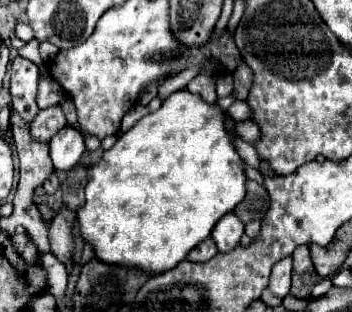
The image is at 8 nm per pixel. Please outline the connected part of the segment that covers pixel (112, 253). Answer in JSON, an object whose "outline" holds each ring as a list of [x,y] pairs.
{"outline":[[[178,90],[178,92],[170,94],[156,112],[146,114],[128,132],[124,132],[122,136],[118,136],[116,144],[102,154],[100,162],[96,162],[94,166],[90,166],[88,178],[90,180],[86,184],[86,204],[76,212],[76,220],[78,220],[78,226],[80,226],[82,240],[88,246],[92,246],[94,258],[98,258],[100,262],[104,262],[104,264],[116,264],[116,266],[124,266],[124,268],[132,268],[132,270],[140,270],[140,272],[146,272],[146,274],[160,274],[160,272],[166,272],[166,270],[174,268],[178,262],[182,262],[196,244],[200,244],[202,240],[206,240],[206,236],[210,236],[214,224],[224,214],[232,212],[242,202],[242,198],[246,196],[244,162],[240,160],[240,156],[234,150],[232,136],[224,130],[224,112],[216,104],[210,106],[198,94],[192,94],[188,90]]]}

